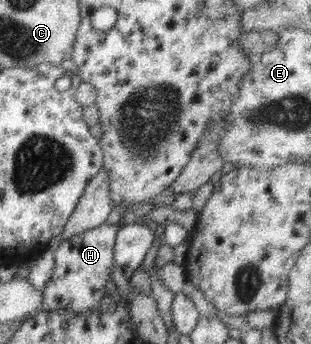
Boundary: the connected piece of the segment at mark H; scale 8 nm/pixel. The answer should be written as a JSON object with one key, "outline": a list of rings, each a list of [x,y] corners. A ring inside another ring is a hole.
{"outline":[[[103,223],[100,227],[81,231],[67,241],[63,241],[54,252],[55,268],[47,280],[43,293],[42,308],[49,311],[69,311],[73,315],[83,315],[97,309],[107,295],[107,283],[115,271],[113,249],[116,243],[118,225]]]}

